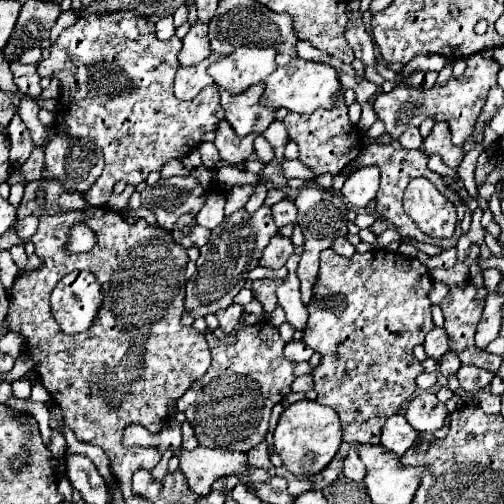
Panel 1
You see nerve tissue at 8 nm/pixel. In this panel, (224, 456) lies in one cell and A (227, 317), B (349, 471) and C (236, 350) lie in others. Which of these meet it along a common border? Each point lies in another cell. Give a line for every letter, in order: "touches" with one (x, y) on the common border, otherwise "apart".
A: apart
B: apart
C: touches (222, 448)

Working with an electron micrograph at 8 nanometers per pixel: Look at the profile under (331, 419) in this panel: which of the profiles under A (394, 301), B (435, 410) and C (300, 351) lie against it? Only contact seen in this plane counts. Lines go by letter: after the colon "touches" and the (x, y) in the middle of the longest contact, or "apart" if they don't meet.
A: touches (337, 415)
B: apart
C: apart

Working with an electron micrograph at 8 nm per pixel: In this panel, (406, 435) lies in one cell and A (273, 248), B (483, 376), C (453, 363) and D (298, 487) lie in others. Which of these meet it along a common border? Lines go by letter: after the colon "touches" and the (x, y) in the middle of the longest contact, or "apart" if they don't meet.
A: apart
B: apart
C: apart
D: apart

